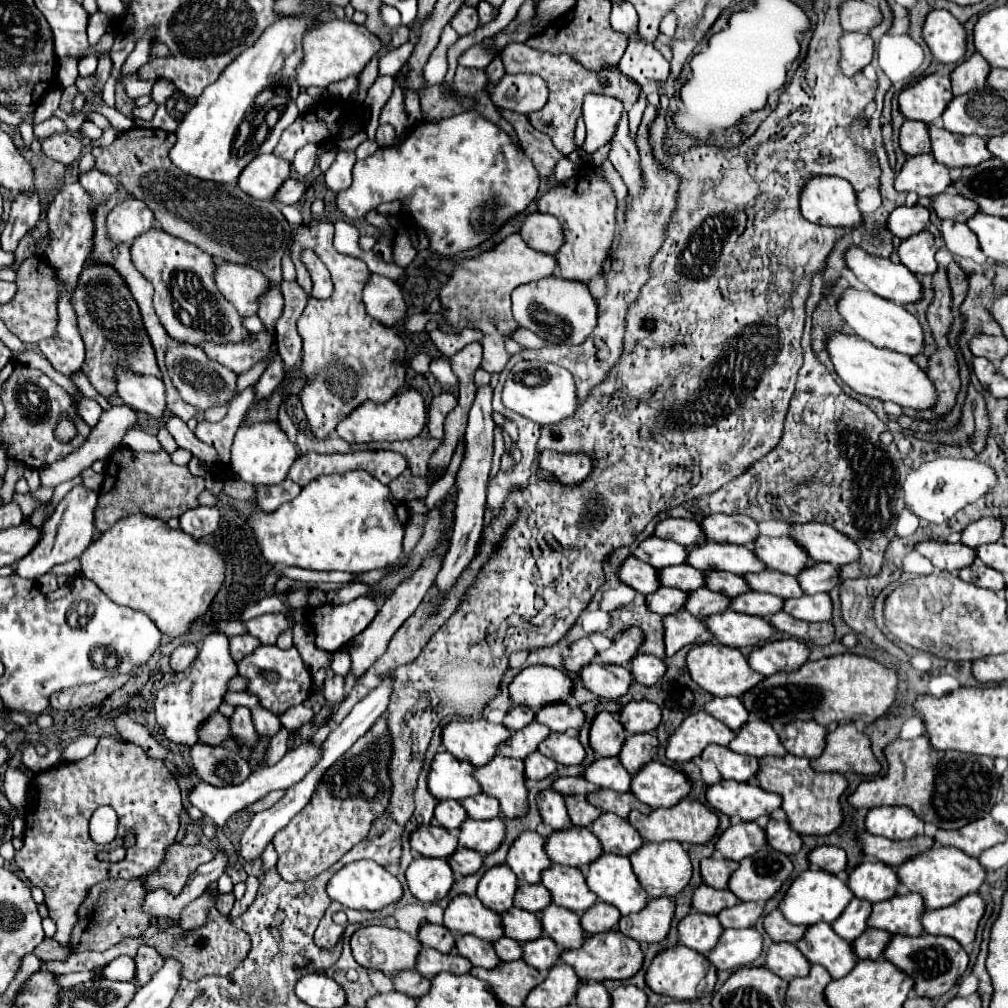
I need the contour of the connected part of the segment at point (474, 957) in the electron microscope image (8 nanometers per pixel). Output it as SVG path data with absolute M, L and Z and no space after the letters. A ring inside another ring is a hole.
M465 934L465 936L459 936L455 940L455 950L469 958L473 966L481 966L481 968L495 968L501 960L497 958L495 950L491 944L483 942L481 938L475 938L473 934Z

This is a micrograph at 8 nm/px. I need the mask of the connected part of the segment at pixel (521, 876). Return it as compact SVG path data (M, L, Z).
M527 832L519 834L519 838L515 838L515 842L509 846L507 864L511 866L519 882L537 884L541 880L541 872L549 868L551 860L547 858L543 844L543 836L539 836L537 832Z

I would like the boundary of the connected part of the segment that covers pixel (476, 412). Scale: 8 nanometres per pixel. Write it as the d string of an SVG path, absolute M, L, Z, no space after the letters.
M489 384L479 386L477 392L475 392L473 406L469 410L469 424L467 424L467 432L465 432L467 448L465 448L461 468L457 472L457 482L455 482L455 486L457 486L457 510L455 510L451 546L449 546L447 556L445 556L443 568L441 568L441 572L437 574L437 580L435 580L435 584L439 586L441 592L447 592L455 584L457 576L463 572L463 568L473 558L475 546L481 538L483 514L485 514L485 496L487 496L487 480L489 480L491 456L493 456L493 430L495 430L495 422L491 418L491 414L493 414L491 398L493 398L493 388Z

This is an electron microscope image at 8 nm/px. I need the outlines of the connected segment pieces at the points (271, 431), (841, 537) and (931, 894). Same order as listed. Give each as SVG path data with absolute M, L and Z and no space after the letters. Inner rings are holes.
M277 420L271 422L243 422L235 434L231 448L231 470L237 480L249 484L279 484L285 480L287 470L297 458L295 446L289 442L287 434L281 430Z
M807 522L807 524L791 524L789 534L813 562L829 562L835 566L843 566L859 560L859 548L845 534L827 524Z
M931 846L923 854L917 854L915 858L903 862L897 868L897 878L909 892L921 894L925 910L935 910L935 908L945 908L971 892L977 892L985 880L985 870L979 866L977 858L971 858L957 848Z

